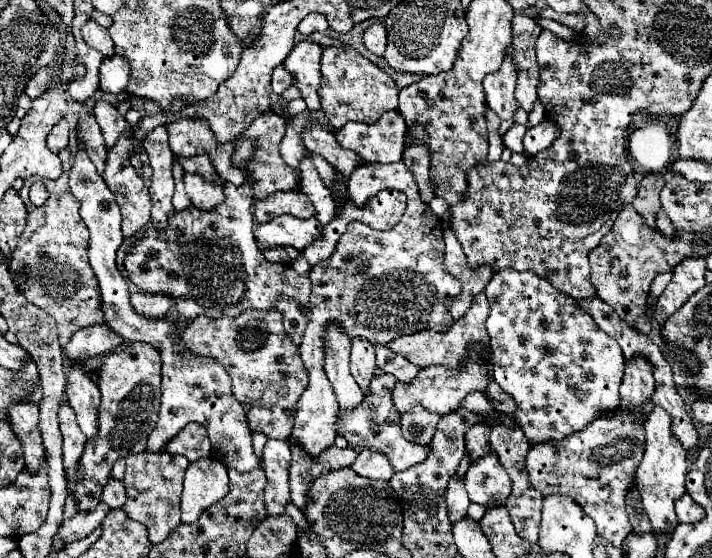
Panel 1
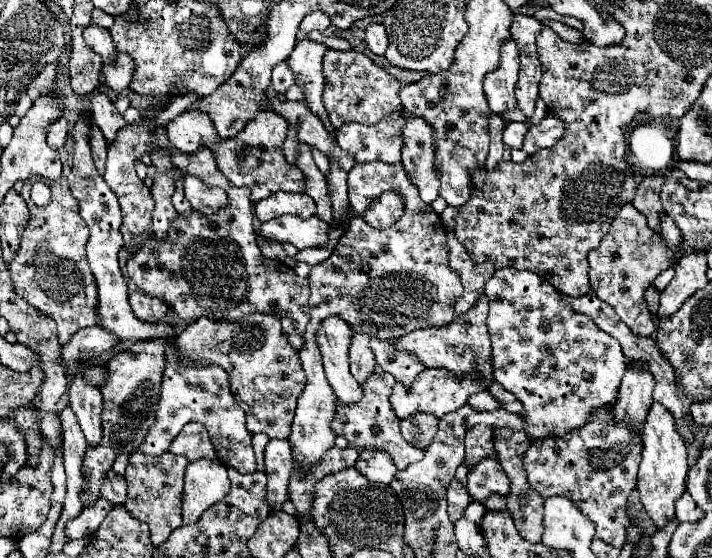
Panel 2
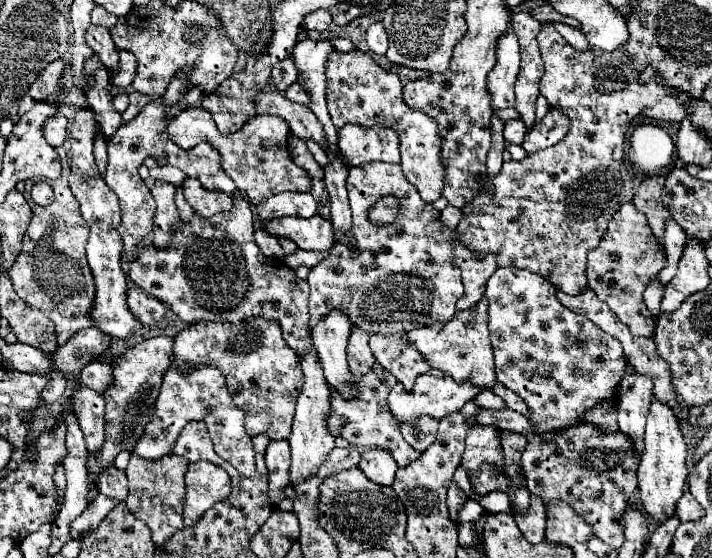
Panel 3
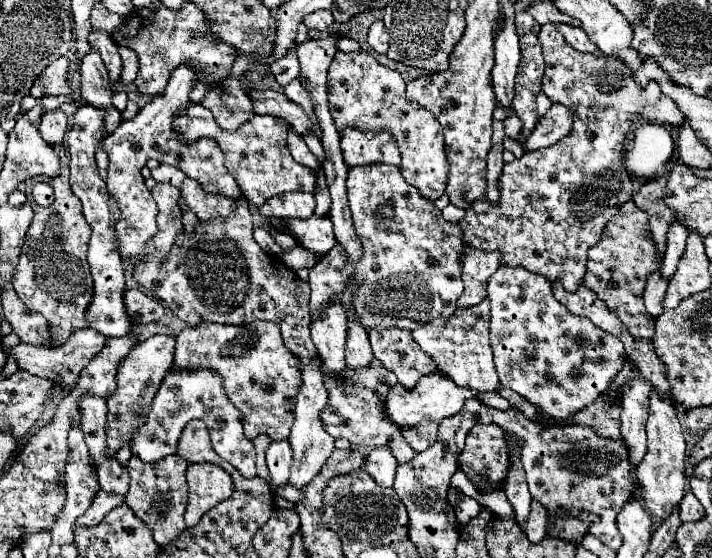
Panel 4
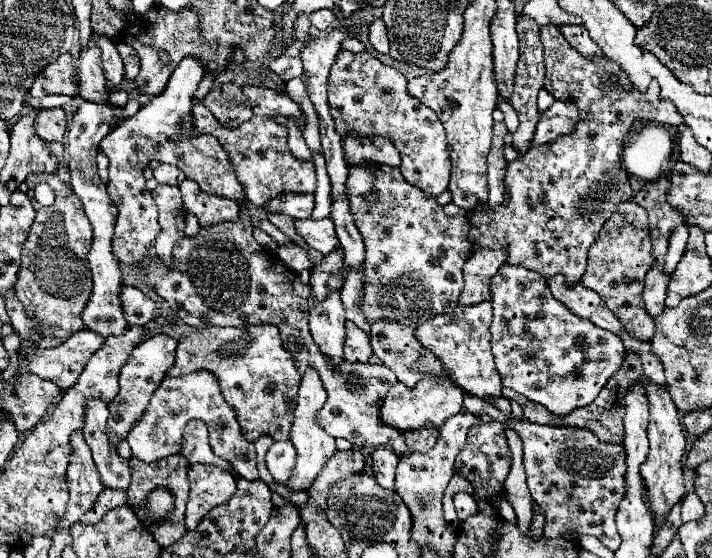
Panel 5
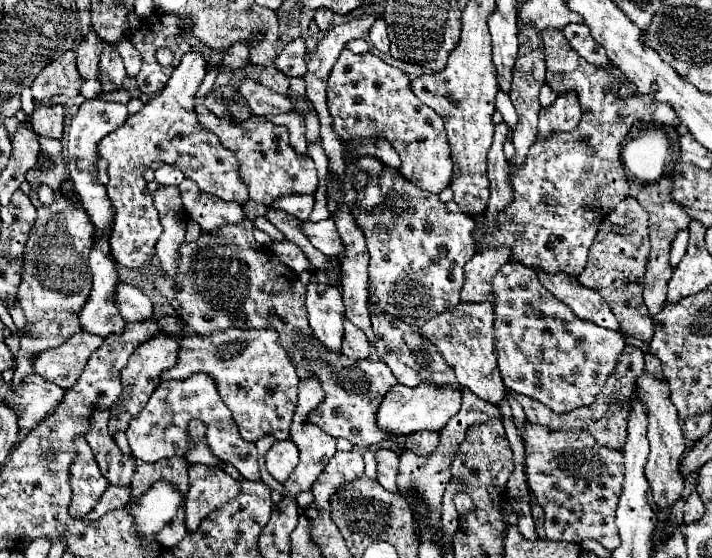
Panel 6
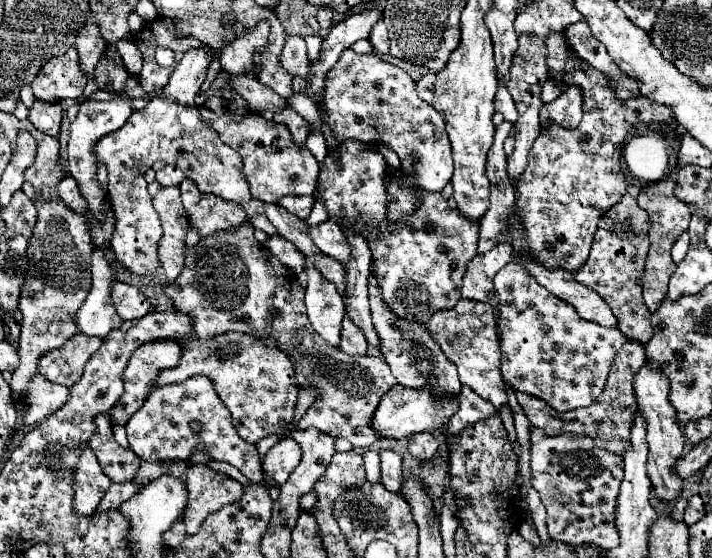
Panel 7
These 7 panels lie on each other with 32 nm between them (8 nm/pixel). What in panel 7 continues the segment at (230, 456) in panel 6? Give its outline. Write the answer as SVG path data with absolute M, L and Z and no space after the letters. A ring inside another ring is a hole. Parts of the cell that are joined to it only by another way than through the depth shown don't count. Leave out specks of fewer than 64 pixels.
M192 376L186 382L170 384L156 388L144 402L144 406L134 414L134 418L126 424L128 444L130 448L146 462L158 460L190 460L196 450L206 452L212 460L228 462L236 466L248 480L262 482L262 464L254 444L244 442L232 426L232 416L222 404L222 400L214 394L214 386L206 376ZM196 420L200 430L190 430L190 424Z

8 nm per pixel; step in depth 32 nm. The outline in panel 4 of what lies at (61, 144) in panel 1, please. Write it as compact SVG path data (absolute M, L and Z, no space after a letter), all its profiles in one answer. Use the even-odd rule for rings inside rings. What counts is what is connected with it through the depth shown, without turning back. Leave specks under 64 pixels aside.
M60 108L42 114L38 132L48 144L60 144L64 140L64 132L66 132L66 114Z

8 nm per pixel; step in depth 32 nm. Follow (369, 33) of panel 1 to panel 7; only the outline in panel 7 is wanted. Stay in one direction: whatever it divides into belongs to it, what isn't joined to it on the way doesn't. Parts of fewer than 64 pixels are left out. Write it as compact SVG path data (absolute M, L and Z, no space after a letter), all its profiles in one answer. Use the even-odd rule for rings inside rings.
M380 20L374 30L370 32L370 42L372 46L380 52L380 54L388 54L390 52L390 40L388 40L388 32L386 32L386 24Z

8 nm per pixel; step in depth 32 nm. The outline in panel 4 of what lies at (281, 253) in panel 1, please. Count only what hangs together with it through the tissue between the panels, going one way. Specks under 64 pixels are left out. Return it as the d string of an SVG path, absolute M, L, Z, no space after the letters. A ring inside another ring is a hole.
M254 228L254 238L262 246L262 250L266 250L268 254L280 254L282 252L282 248L274 242L274 238L264 228Z

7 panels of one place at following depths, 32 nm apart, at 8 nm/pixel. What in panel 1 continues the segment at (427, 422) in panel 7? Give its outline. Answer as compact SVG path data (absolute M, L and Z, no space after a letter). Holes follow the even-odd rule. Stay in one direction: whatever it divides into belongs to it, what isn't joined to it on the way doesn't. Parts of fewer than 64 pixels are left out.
M426 366L416 374L412 384L396 382L396 388L392 392L392 402L398 414L406 414L412 412L414 406L422 406L428 412L436 412L438 416L444 416L448 412L458 410L460 402L470 392L486 390L488 382L490 382L490 368L486 368L484 372L480 366L468 366L466 370L446 370L446 366Z

